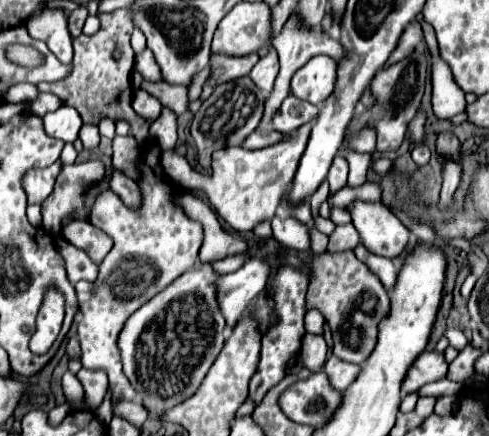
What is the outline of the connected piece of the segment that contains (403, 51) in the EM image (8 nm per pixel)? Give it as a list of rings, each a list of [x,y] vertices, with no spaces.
[[[417,22],[407,26],[407,32],[403,32],[403,36],[399,38],[399,48],[395,48],[395,52],[389,56],[389,62],[393,64],[395,60],[401,60],[403,56],[407,56],[407,52],[411,52],[411,48],[419,46],[423,42],[423,32],[421,26]]]

